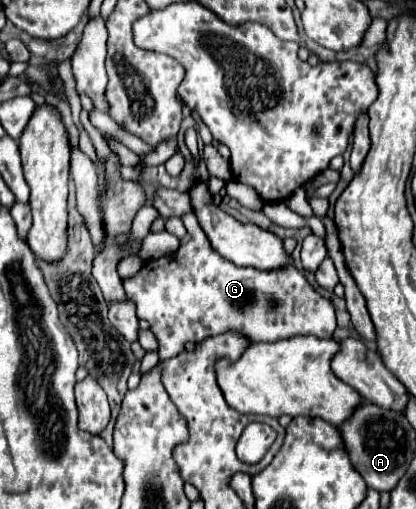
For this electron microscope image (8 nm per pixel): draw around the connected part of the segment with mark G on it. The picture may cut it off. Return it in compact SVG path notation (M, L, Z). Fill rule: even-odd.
M193 214L183 216L183 224L189 232L189 242L181 244L177 252L145 262L137 276L123 282L127 296L137 304L137 318L147 320L151 332L159 342L159 358L173 358L185 350L187 342L201 342L207 336L223 332L241 332L255 342L275 342L297 334L313 334L319 338L331 338L335 330L335 306L329 298L321 296L307 278L295 268L281 270L257 270L253 267L235 266L213 250L209 238L201 230Z

